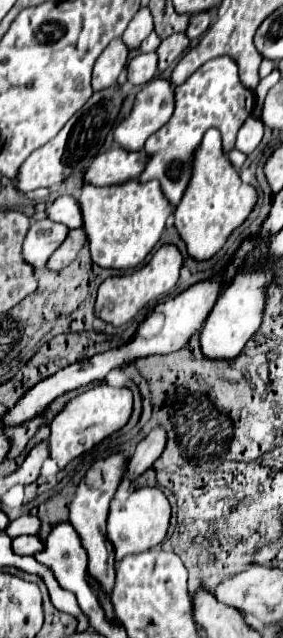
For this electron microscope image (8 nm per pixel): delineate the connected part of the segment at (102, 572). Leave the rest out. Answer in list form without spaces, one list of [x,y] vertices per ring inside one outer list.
[[[113,454],[107,460],[95,462],[89,468],[89,472],[85,474],[85,478],[81,480],[79,488],[77,488],[77,496],[75,496],[73,504],[71,504],[71,516],[69,516],[71,526],[81,536],[83,546],[85,546],[85,550],[89,554],[87,574],[97,574],[97,578],[101,578],[101,586],[105,586],[105,598],[101,598],[101,594],[97,594],[97,596],[103,602],[103,608],[105,608],[109,620],[115,618],[111,602],[109,602],[109,594],[113,590],[113,576],[115,576],[115,570],[113,570],[115,558],[113,558],[113,546],[105,538],[105,520],[107,520],[107,512],[109,512],[109,502],[111,502],[113,494],[117,492],[121,480],[123,480],[123,474],[125,474],[125,458],[123,458],[123,454]]]

